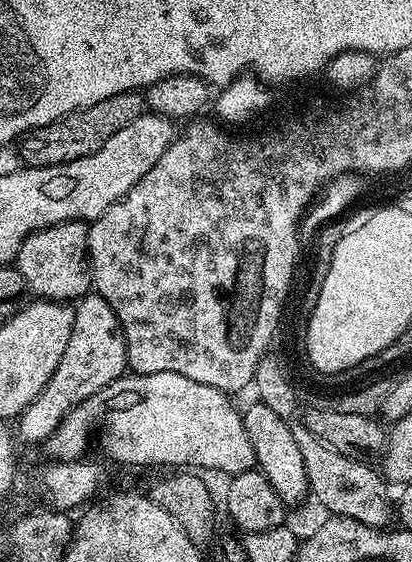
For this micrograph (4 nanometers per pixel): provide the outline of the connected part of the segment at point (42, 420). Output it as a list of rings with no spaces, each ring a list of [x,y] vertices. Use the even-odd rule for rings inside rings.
[[[83,299],[74,306],[75,322],[69,347],[65,347],[65,355],[61,363],[57,363],[57,372],[47,384],[46,391],[17,418],[17,437],[20,442],[46,441],[49,435],[53,435],[53,431],[57,431],[61,419],[73,406],[80,405],[98,389],[104,389],[112,379],[124,376],[127,340],[123,338],[123,328],[119,326],[115,312],[102,299],[94,300]]]

